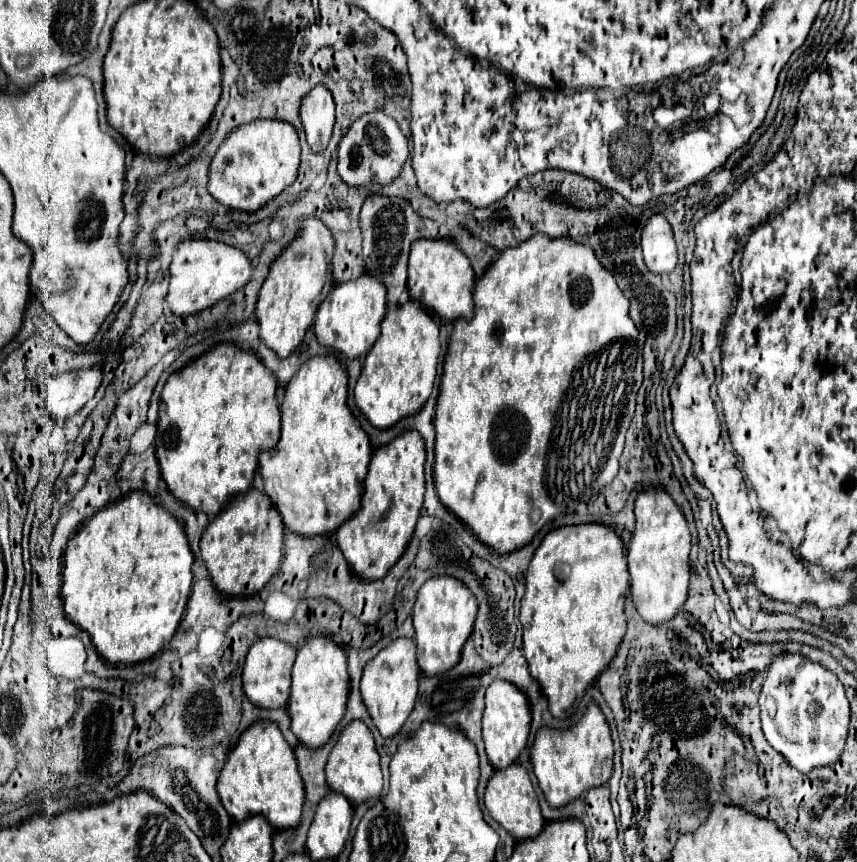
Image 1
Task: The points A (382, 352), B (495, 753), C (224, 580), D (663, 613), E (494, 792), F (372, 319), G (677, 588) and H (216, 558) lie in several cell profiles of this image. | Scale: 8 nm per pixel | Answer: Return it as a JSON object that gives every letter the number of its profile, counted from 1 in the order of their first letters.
{"A":1,"B":2,"C":3,"D":4,"E":5,"F":6,"G":4,"H":3}

